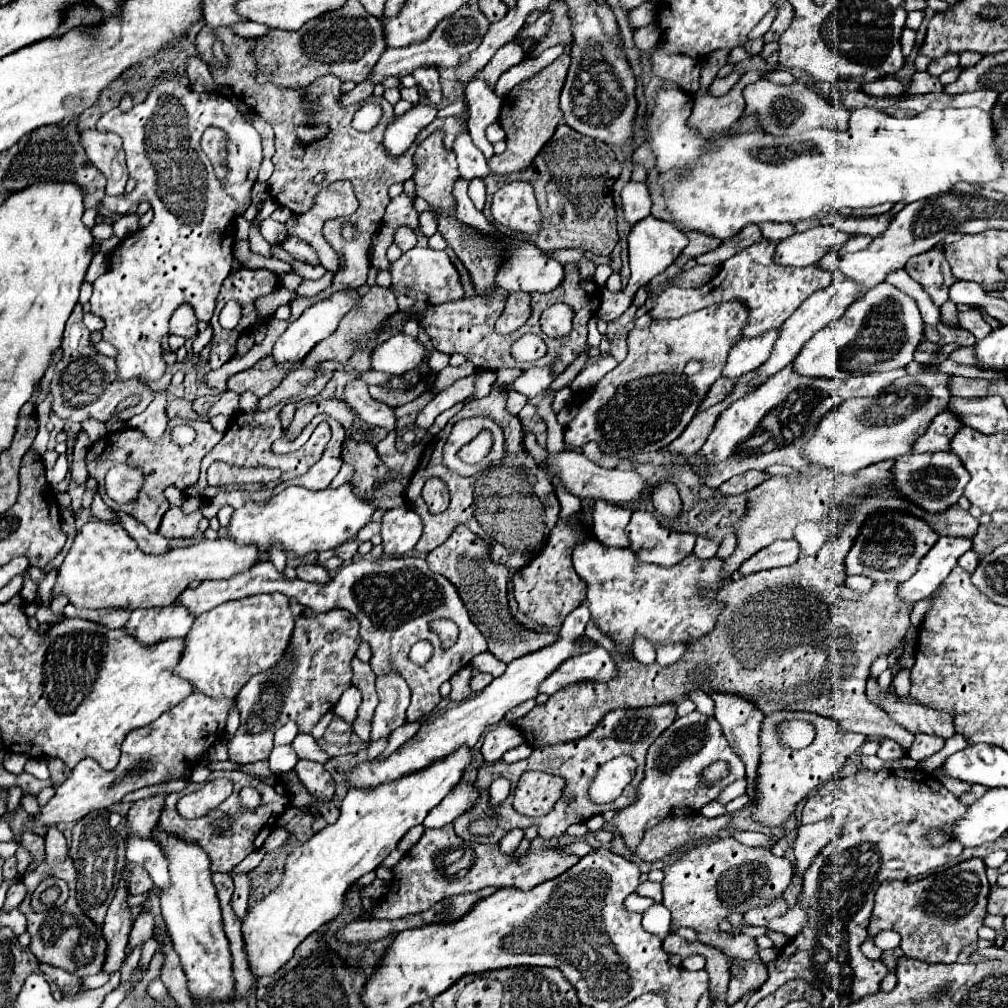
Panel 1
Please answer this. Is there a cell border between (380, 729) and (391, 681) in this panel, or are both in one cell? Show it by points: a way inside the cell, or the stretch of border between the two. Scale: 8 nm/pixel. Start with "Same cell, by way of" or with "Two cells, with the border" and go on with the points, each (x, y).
Same cell, by way of (381, 715)

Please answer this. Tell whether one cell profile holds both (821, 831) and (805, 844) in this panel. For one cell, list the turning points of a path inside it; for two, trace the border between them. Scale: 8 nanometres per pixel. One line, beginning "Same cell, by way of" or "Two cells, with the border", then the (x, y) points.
Same cell, by way of (811, 834)

